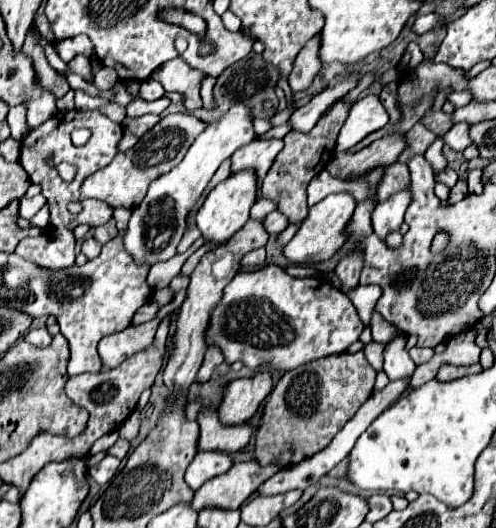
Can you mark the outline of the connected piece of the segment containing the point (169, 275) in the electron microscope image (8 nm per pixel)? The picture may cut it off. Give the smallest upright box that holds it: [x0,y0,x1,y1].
[146,238,206,290]

